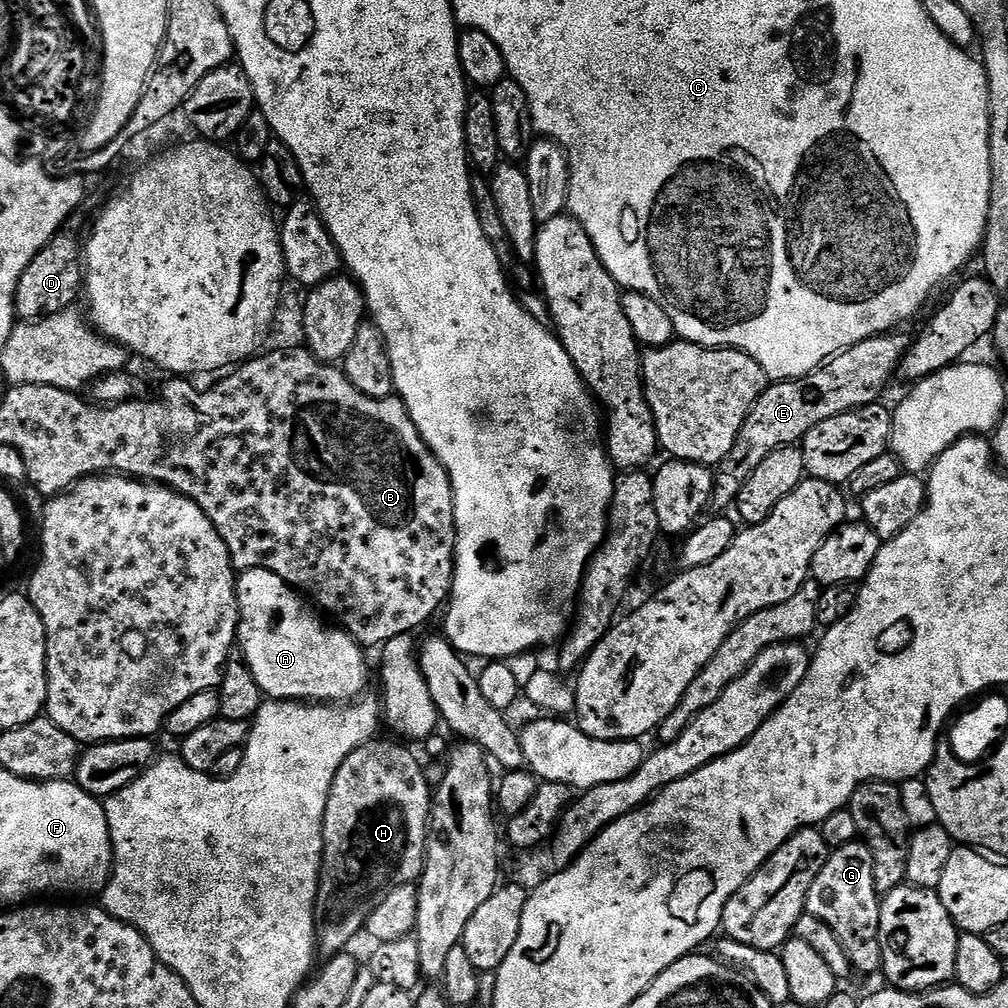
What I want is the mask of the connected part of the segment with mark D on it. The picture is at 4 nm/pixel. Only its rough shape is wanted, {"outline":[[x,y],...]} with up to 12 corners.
{"outline":[[61,230],[26,266],[16,315],[71,309],[84,282],[82,240]]}

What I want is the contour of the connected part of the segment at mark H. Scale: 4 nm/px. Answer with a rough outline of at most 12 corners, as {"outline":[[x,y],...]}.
{"outline":[[377,738],[338,766],[316,946],[365,931],[424,873],[434,792]]}

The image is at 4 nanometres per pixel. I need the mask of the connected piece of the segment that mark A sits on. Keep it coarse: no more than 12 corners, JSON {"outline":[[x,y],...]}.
{"outline":[[240,572],[238,647],[265,697],[352,702],[365,649],[301,593]]}

